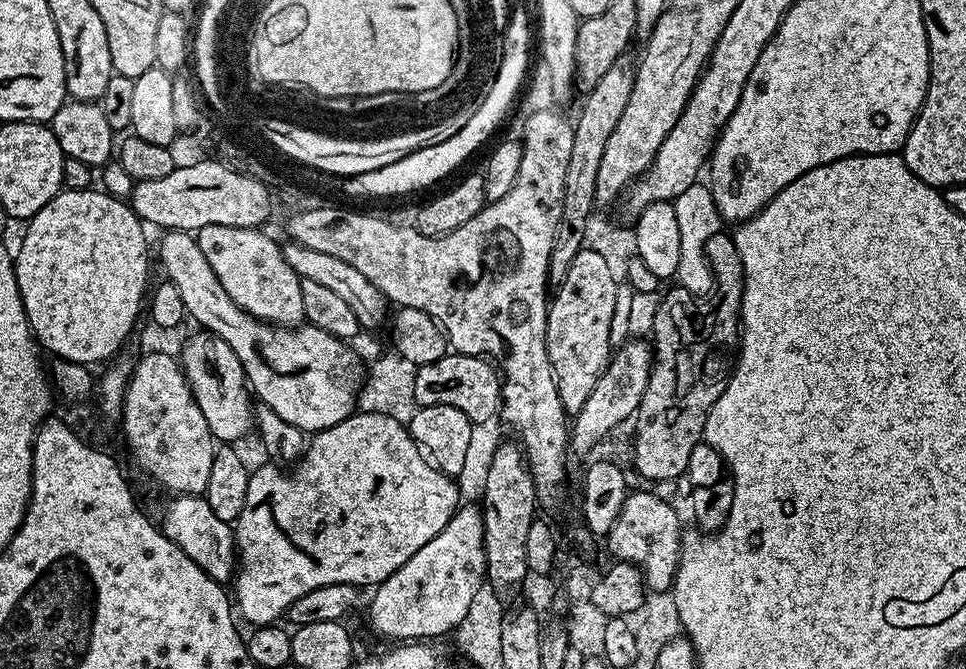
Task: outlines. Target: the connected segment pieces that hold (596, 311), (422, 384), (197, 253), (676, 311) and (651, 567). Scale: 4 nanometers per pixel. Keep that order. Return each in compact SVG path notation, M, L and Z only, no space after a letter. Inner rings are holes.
M583 247L575 254L566 271L565 280L555 289L548 305L546 350L552 373L562 398L564 411L575 414L582 410L590 390L608 367L614 346L610 342L610 326L614 318L616 285L602 255Z
M453 352L436 362L419 365L414 380L414 396L417 407L450 405L462 410L474 426L480 426L497 417L501 407L501 375L485 357L458 355Z
M168 230L160 240L160 256L164 259L164 273L180 293L182 306L186 306L188 316L196 319L201 329L222 338L238 354L238 362L242 362L244 372L255 399L274 410L275 414L292 426L298 426L306 434L321 432L324 428L342 422L347 416L357 411L356 391L360 388L360 364L345 341L334 338L334 334L326 334L326 330L318 330L307 322L299 326L270 324L251 316L226 290L222 290L222 282L218 282L218 274L206 262L206 254L202 254L202 246L198 246L195 235L191 232Z
M727 231L712 232L710 238L706 238L704 243L704 254L708 258L708 267L712 270L712 279L714 281L714 291L707 298L697 298L693 293L687 292L685 288L672 286L672 289L664 296L664 301L656 308L656 313L652 316L652 336L650 335L650 344L654 349L652 357L652 369L650 370L650 382L646 382L646 394L642 394L640 409L636 411L634 425L636 424L636 441L632 444L632 460L636 463L636 472L640 476L645 476L648 480L676 480L685 475L690 462L690 454L694 446L698 446L705 439L704 427L710 424L708 412L714 406L714 402L722 399L728 377L732 374L734 367L734 349L742 335L742 325L740 323L740 303L744 297L744 267L742 258L738 254L733 237L726 234Z
M629 491L614 526L608 531L606 543L617 561L632 565L640 573L649 593L671 589L680 565L682 531L679 514L662 497L652 492Z

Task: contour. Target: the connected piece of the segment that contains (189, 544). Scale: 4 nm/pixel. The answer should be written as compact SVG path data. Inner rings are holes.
M176 494L171 497L168 509L164 512L164 524L162 531L186 558L198 562L210 578L221 582L233 579L238 568L238 557L236 554L236 538L232 524L222 522L214 510L210 510L210 502L200 494Z

